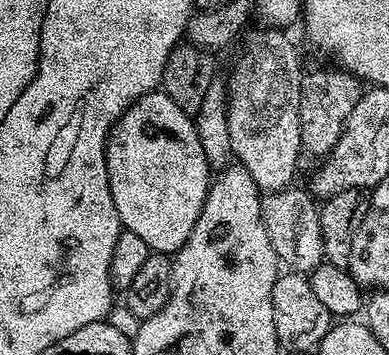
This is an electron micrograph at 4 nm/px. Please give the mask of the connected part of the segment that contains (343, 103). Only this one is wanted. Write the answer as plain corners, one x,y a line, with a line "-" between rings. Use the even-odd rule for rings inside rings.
342,68
315,70
304,73
299,105
299,135
306,153
326,156
345,128
347,118
357,108
357,100
364,92
360,79

